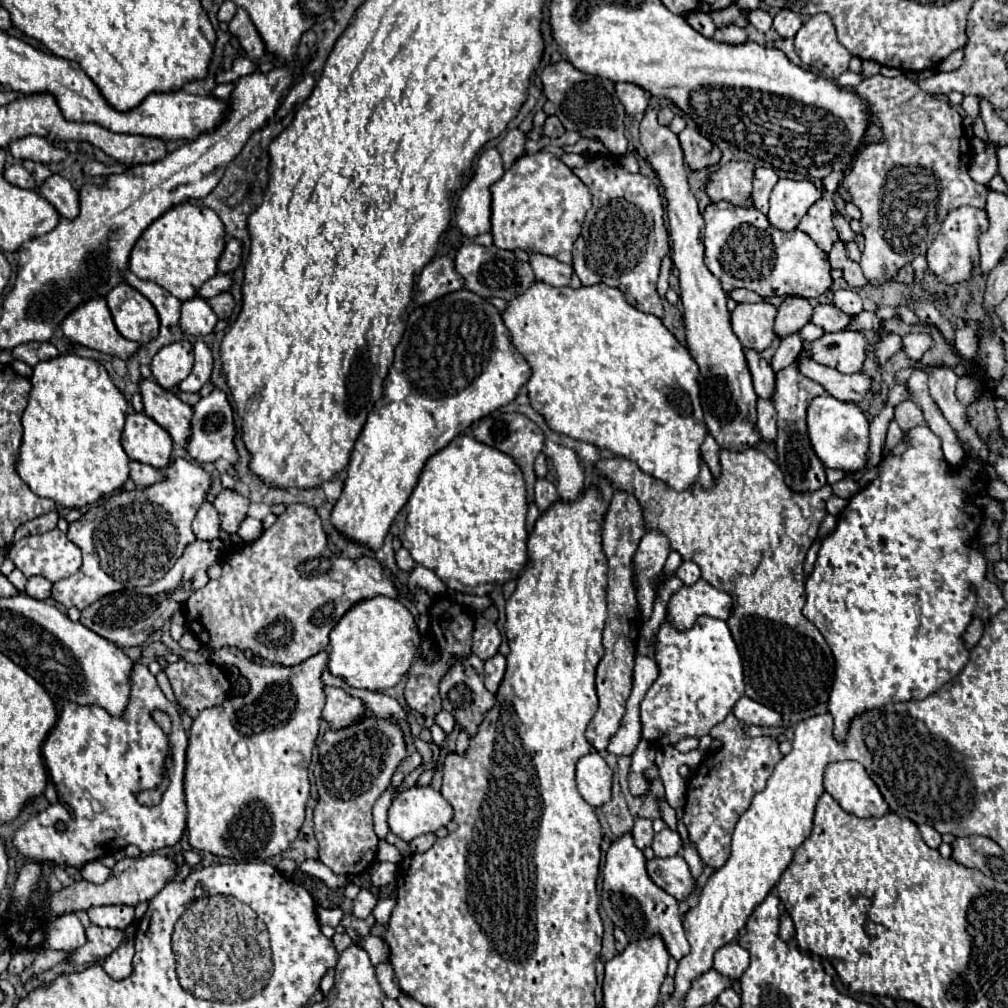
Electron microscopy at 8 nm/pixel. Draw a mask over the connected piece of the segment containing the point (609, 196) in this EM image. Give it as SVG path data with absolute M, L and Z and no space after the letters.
M593 157L585 167L573 169L589 187L593 207L587 213L583 233L575 241L573 267L583 285L605 283L625 293L629 305L663 317L663 301L657 293L661 259L669 251L663 223L663 197L659 187L641 173L627 173L615 157Z

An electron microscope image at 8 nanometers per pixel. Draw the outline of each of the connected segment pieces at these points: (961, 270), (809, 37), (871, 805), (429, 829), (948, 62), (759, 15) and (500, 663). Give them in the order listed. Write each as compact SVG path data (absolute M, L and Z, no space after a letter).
M959 207L947 215L947 219L943 221L939 233L935 235L925 255L929 271L937 277L937 281L947 283L947 285L957 285L957 283L971 279L971 273L979 263L979 243L977 241L979 241L979 235L987 231L987 227L989 227L987 213L977 207Z
M817 13L803 23L795 35L795 53L827 79L837 79L849 69L851 53L839 43L827 13Z
M857 761L831 763L825 771L825 791L857 817L881 817L891 811L875 781Z
M411 787L393 801L389 807L389 829L403 841L413 841L419 835L435 833L447 827L453 819L451 805L427 787Z
M957 49L939 65L939 71L955 71L961 65L961 61L963 61L963 49Z
M741 9L741 13L749 13L749 15L747 15L747 21L749 21L751 25L755 25L761 33L767 33L767 31L771 29L773 17L769 15L769 11L765 11L765 9L751 9L751 11L743 11L743 9Z
M497 653L485 661L485 687L491 693L497 691L501 679L503 679L503 673L505 673L505 657L501 653Z

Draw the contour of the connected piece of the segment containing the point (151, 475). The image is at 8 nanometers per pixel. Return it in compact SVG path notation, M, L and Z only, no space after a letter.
M131 461L129 463L129 469L131 469L131 479L141 489L145 489L151 483L157 483L161 479L161 475L159 475L159 471L155 467L145 465L145 463L139 463L139 461Z

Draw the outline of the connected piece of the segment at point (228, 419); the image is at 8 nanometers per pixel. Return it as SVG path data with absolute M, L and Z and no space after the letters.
M215 389L211 395L203 397L197 405L193 405L193 409L195 409L195 415L191 421L191 439L187 441L189 455L199 463L217 461L217 459L235 463L239 459L235 449L235 421L233 421L233 407L225 391Z

